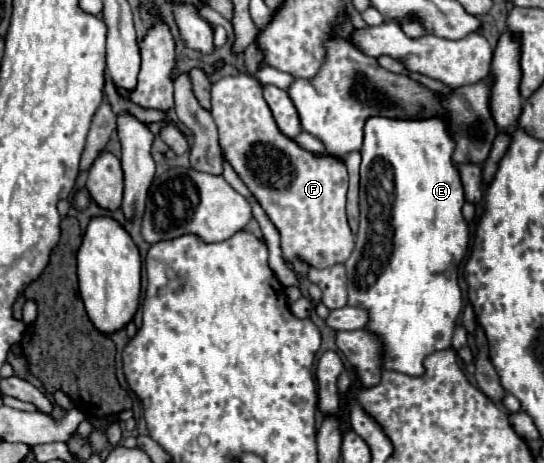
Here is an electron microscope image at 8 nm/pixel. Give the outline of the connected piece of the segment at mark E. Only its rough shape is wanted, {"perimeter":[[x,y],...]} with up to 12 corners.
{"perimeter":[[368,117],[348,305],[384,369],[450,349],[468,251],[446,117]]}

